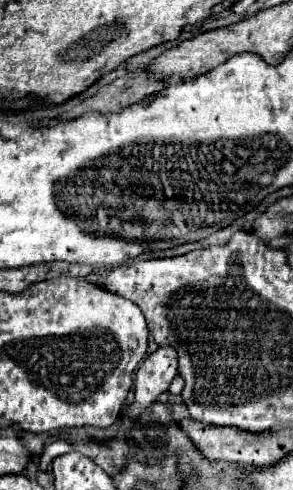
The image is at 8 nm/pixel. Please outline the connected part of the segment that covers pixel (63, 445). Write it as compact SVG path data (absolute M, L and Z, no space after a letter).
M58 439L52 443L46 444L44 453L40 459L39 468L42 472L48 470L50 462L56 456L71 452L75 450L74 444L68 439Z

